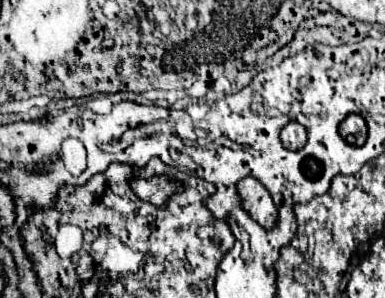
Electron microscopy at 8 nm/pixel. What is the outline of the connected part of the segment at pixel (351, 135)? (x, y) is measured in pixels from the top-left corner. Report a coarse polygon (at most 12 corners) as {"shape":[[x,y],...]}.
{"shape":[[349,115],[339,125],[339,135],[361,147],[367,141],[367,123]]}

